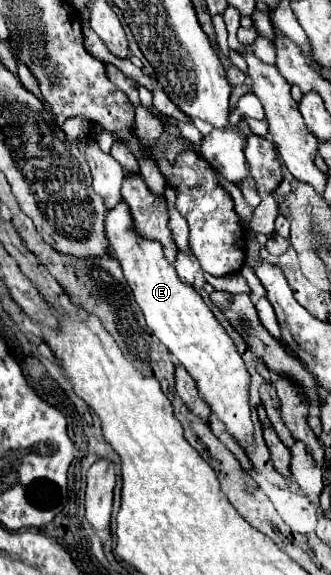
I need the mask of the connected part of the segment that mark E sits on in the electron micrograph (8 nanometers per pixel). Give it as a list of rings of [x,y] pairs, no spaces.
[[[126,203],[108,211],[106,237],[116,257],[120,259],[124,277],[134,291],[136,303],[140,305],[148,327],[186,367],[212,413],[224,423],[228,435],[238,443],[244,455],[248,455],[246,445],[254,441],[254,423],[250,419],[248,395],[250,373],[246,371],[242,357],[236,353],[232,339],[226,335],[224,327],[216,321],[214,313],[194,291],[194,287],[184,285],[178,279],[174,267],[164,259],[162,245],[158,241],[144,241],[136,235]]]

